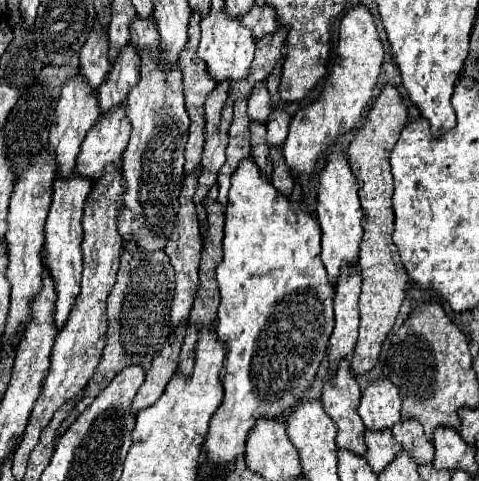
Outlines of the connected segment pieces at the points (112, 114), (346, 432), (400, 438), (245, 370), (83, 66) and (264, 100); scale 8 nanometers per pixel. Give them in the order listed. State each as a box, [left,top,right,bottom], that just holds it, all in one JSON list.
[[76,102,130,180],[322,360,364,454],[392,418,434,464],[204,158,334,464],[80,20,112,90],[248,82,270,124]]

